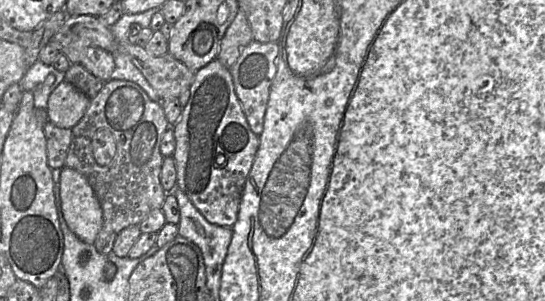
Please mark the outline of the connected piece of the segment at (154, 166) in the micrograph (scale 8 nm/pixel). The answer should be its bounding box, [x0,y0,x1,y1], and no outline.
[65,80,169,255]

